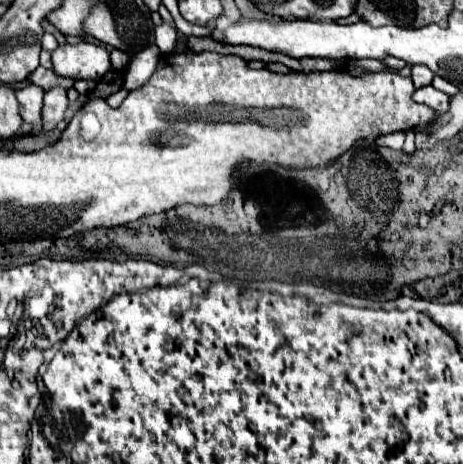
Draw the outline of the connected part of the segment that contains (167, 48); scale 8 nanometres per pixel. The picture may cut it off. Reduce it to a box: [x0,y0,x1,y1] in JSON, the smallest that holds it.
[156,24,176,54]

